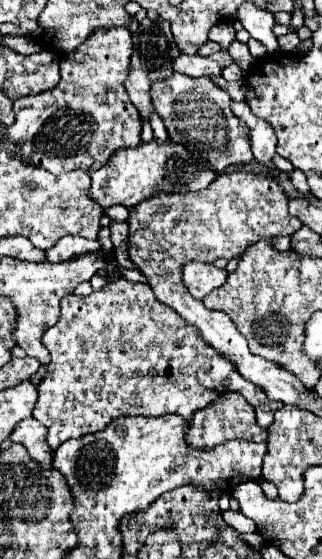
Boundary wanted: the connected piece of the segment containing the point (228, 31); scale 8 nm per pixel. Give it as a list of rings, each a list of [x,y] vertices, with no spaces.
[[[219,22],[209,31],[208,39],[218,42],[218,44],[222,46],[222,50],[227,51],[235,35],[236,31],[232,24],[227,22]]]

